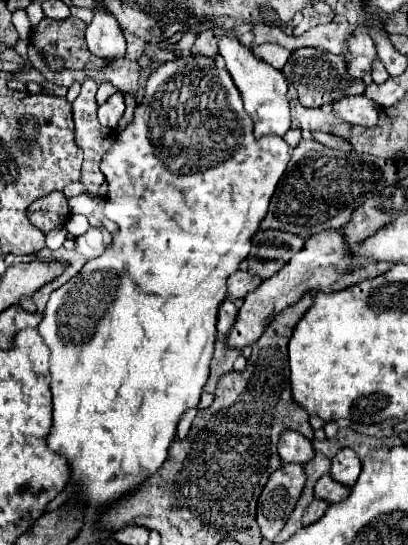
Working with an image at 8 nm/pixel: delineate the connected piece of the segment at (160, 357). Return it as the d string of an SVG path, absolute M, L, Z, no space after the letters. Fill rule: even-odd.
M202 55L176 57L176 59L170 59L170 61L162 63L160 67L156 67L156 69L150 73L150 77L148 77L148 81L146 81L144 99L136 105L132 123L126 125L122 131L118 131L116 143L114 143L114 145L110 147L110 151L104 155L102 165L100 165L100 171L104 173L106 181L108 181L108 193L106 193L106 197L104 197L104 211L102 211L102 213L104 213L104 217L108 217L110 221L114 221L114 223L118 225L118 231L112 233L112 243L106 247L106 251L104 251L100 257L86 261L86 265L80 269L78 275L74 275L68 283L64 283L60 289L56 289L56 291L50 295L48 305L46 305L46 311L44 311L44 319L42 319L42 323L38 325L38 333L42 335L44 341L48 341L48 347L50 347L50 351L52 351L50 375L52 375L52 395L54 395L54 421L52 421L52 429L50 429L50 435L48 435L46 441L48 441L48 447L50 447L52 451L58 451L58 453L62 453L64 457L68 457L70 469L72 469L72 479L70 479L70 483L78 485L78 489L80 489L80 495L72 497L68 503L72 503L72 501L84 501L88 511L100 511L104 505L112 503L114 499L120 499L120 495L126 495L128 491L136 489L136 485L140 485L144 479L148 479L148 475L156 473L156 471L162 467L162 463L164 463L164 459L166 459L166 455L168 455L168 447L170 447L170 443L172 443L174 437L176 437L178 419L182 417L182 413L184 413L186 409L192 409L192 407L198 405L200 393L202 393L202 389L204 389L204 385L206 385L206 379L208 379L208 373L210 373L212 349L214 349L214 341L216 341L216 317L218 317L218 307L220 307L220 303L222 303L222 301L226 299L226 295L228 295L228 291L226 291L226 279L228 279L234 271L238 271L240 263L248 257L250 247L252 247L252 237L254 237L254 233L258 231L262 219L266 217L268 203L270 203L270 199L272 199L272 195L274 195L274 191L276 191L276 185L278 185L280 177L282 177L284 171L286 171L288 161L290 161L290 147L288 147L288 143L286 143L282 137L278 137L278 135L264 135L264 137L260 137L260 139L254 137L254 133L252 133L252 119L250 119L250 115L244 111L244 107L242 107L240 93L238 93L234 81L232 81L230 73L228 73L224 67L218 67L214 59L202 57Z

